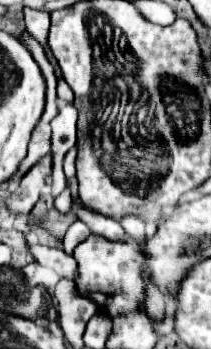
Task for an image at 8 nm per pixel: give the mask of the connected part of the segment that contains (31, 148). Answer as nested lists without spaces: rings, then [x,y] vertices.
[[[50,137],[43,141],[43,143],[29,143],[27,156],[21,163],[17,175],[23,176],[37,161],[49,153],[51,150]]]

